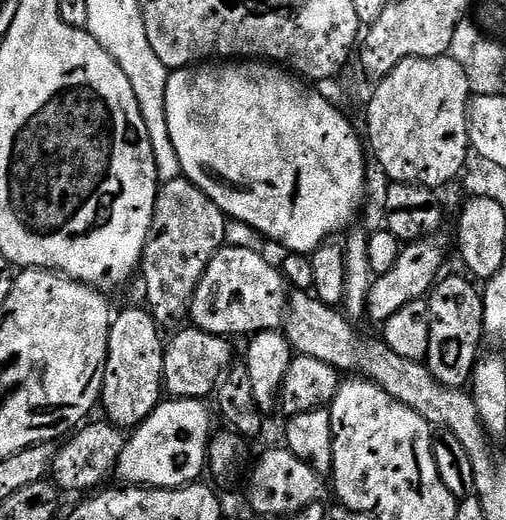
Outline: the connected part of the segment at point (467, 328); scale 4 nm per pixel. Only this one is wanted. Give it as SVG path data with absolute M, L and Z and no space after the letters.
M467 276L446 277L437 280L432 292L426 297L430 318L426 364L434 379L438 379L438 383L451 389L464 389L471 382L472 370L481 352L480 341L482 342L485 336L483 299L481 290L475 289L471 285L473 282Z

